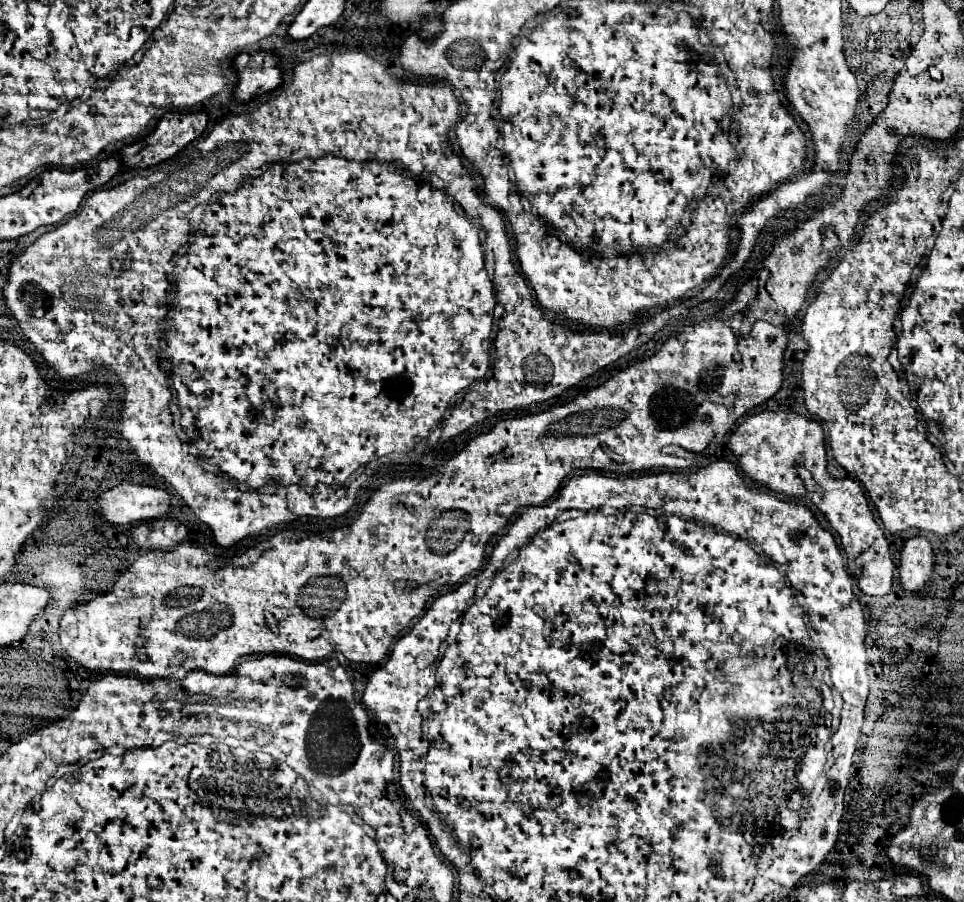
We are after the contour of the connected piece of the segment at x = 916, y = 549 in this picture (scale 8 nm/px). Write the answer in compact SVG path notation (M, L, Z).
M924 536L910 538L902 548L900 584L906 592L920 592L934 570L934 552Z

